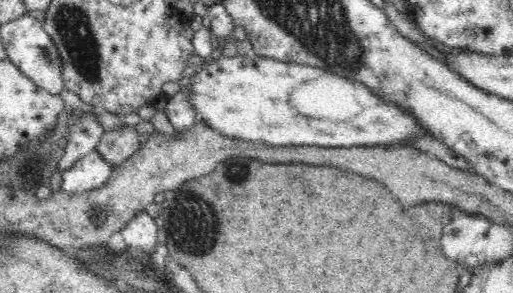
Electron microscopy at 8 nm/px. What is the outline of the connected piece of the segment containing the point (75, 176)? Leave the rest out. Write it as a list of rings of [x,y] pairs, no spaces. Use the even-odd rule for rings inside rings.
[[[97,150],[92,151],[73,163],[71,169],[63,171],[63,192],[77,194],[100,189],[108,183],[113,169],[114,166],[105,161]]]

